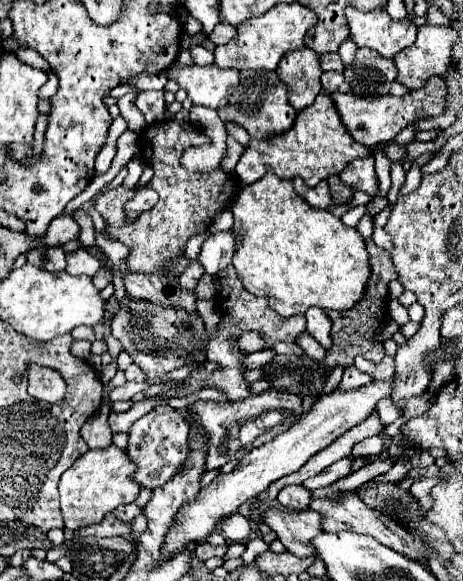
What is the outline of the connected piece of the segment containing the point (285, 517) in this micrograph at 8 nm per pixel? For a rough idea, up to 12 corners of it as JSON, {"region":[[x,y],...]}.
{"region":[[314,510],[264,512],[264,522],[288,552],[314,556],[312,540],[322,534]]}

